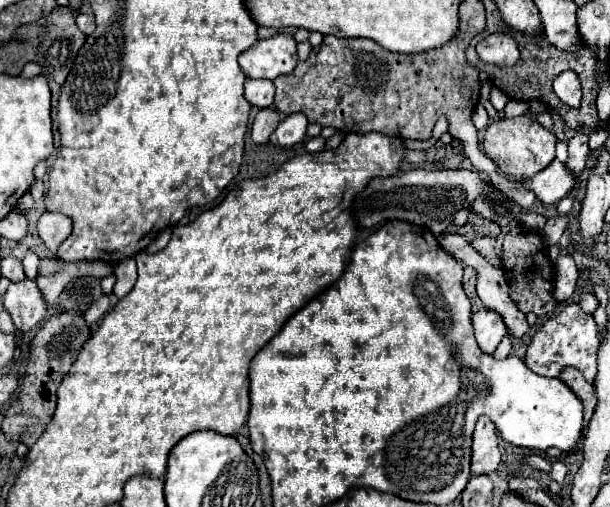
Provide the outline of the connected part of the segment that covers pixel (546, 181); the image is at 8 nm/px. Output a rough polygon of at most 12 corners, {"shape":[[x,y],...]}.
{"shape":[[554,159],[532,179],[522,179],[544,205],[570,195],[576,177]]}

